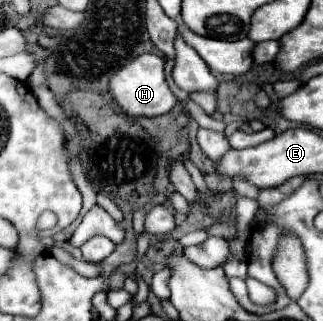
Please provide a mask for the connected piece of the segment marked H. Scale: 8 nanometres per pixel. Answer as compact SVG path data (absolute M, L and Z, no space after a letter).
M143 53L123 67L119 67L111 79L109 79L109 93L115 99L115 103L121 107L121 111L129 117L157 117L163 113L169 113L173 105L177 103L177 97L167 87L165 75L163 75L165 59L155 53Z

